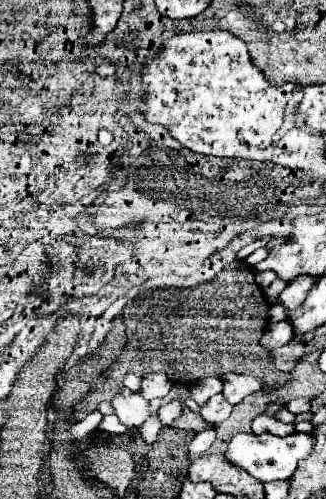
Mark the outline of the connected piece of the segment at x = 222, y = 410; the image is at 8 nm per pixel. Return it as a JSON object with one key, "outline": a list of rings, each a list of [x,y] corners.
{"outline":[[[217,394],[203,408],[200,408],[199,414],[207,422],[218,424],[230,416],[232,409],[233,406],[225,400],[225,396],[223,394]]]}

